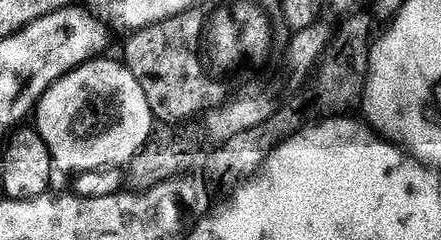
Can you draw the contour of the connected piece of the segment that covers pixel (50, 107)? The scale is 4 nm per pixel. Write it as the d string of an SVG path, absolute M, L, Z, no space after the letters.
M95 58L71 70L38 102L36 131L44 138L55 169L71 174L125 166L156 131L156 119L136 75L121 59Z

